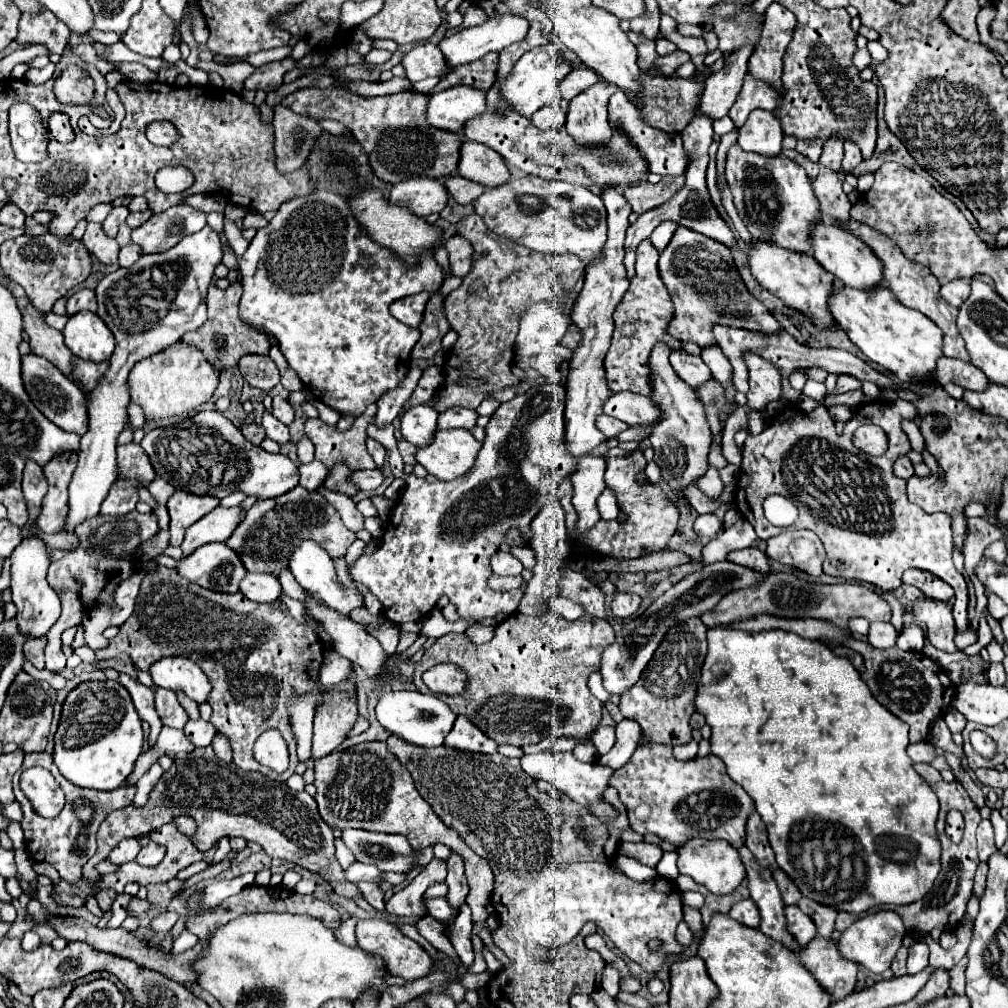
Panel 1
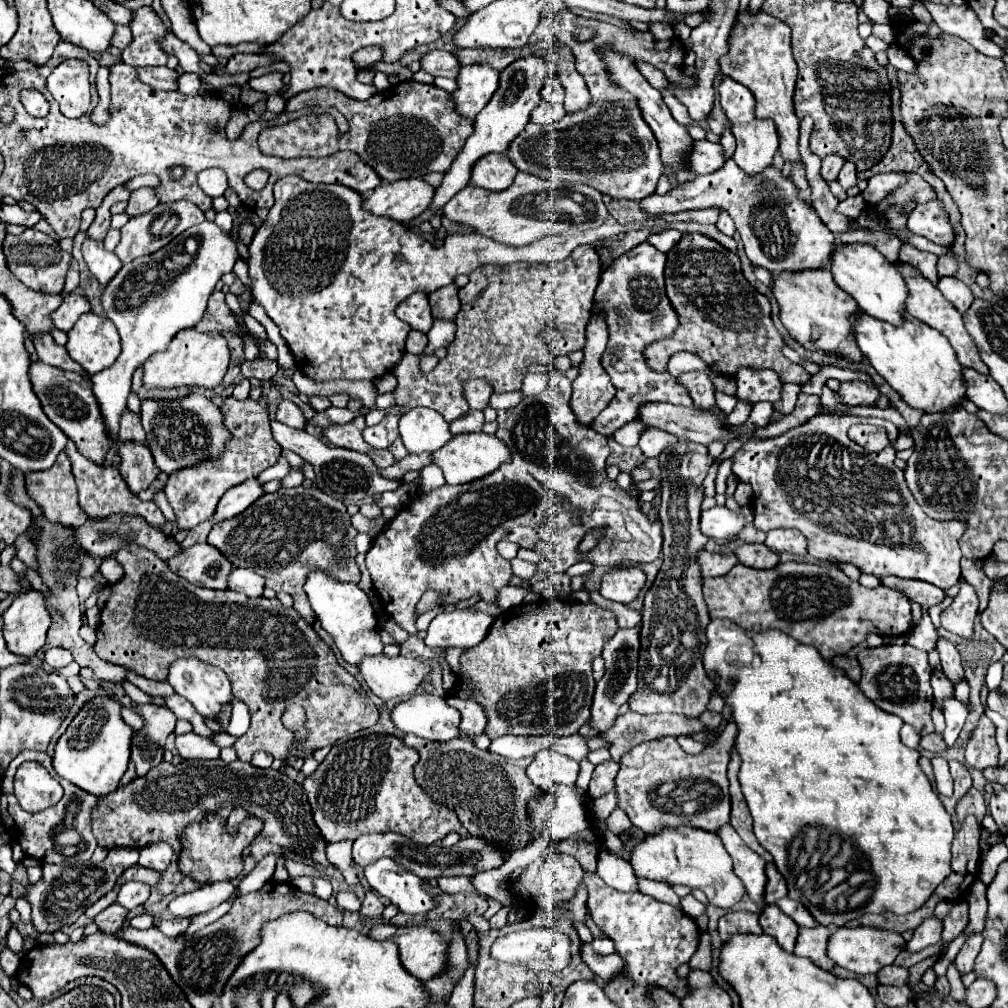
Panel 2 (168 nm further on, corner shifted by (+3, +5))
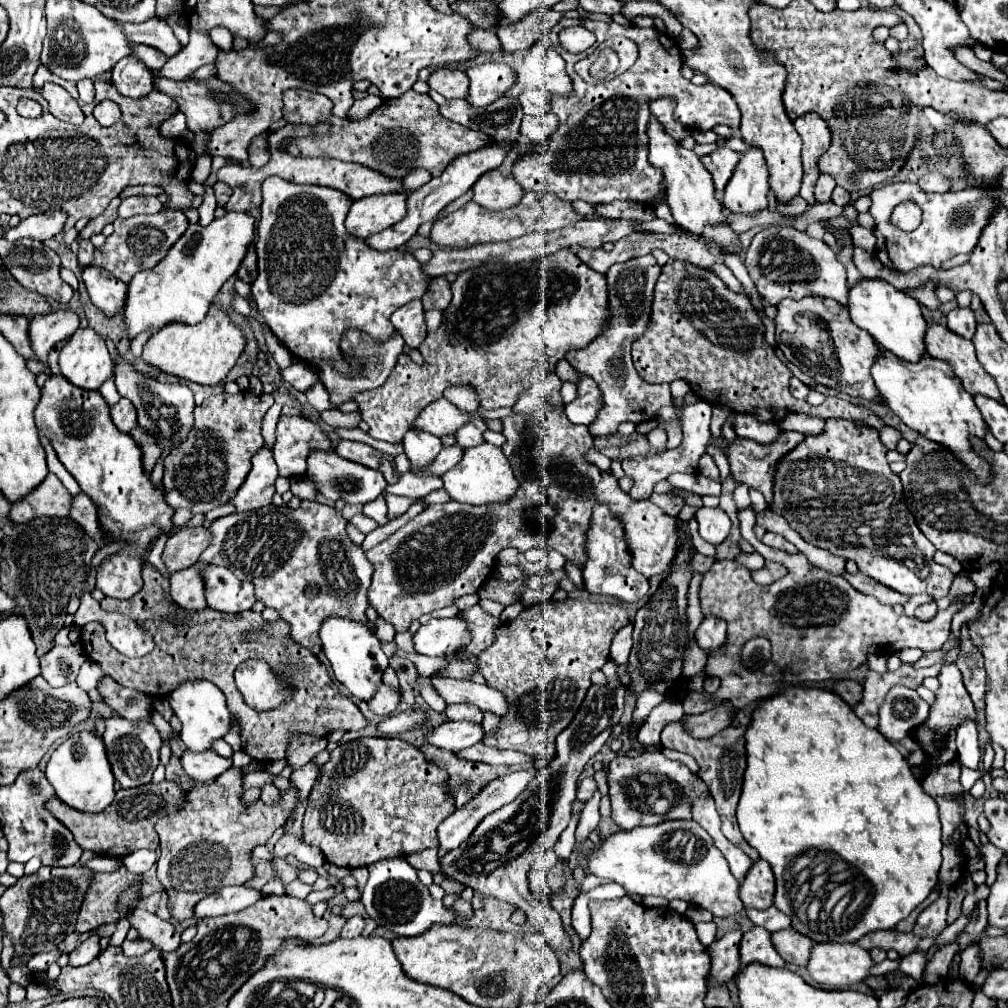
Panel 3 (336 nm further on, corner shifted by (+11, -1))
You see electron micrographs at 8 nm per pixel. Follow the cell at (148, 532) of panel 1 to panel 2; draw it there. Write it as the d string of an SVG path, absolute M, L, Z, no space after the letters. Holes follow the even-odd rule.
M72 442L66 444L64 452L66 452L68 458L70 458L72 474L74 474L76 484L78 484L80 506L82 506L82 510L84 510L90 518L135 512L142 516L146 522L150 522L152 526L162 526L162 524L166 524L166 518L164 518L164 514L160 512L160 508L158 508L154 502L142 502L136 494L132 494L130 488L128 488L128 484L124 484L124 478L120 476L120 472L118 472L116 468L98 468L96 464L92 464L90 460L86 460L82 454L78 454L78 450L76 450L76 446L74 446Z

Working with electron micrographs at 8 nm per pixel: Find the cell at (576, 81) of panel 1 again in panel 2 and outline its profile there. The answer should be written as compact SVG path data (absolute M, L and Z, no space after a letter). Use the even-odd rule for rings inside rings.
M554 76L546 78L540 94L542 94L542 100L546 100L546 102L564 102L564 88L560 86L558 78L554 78Z

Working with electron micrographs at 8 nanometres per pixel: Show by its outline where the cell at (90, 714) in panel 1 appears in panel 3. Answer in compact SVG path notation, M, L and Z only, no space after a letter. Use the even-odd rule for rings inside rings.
M82 730L74 736L66 738L50 756L46 766L46 778L54 786L56 796L82 812L100 812L104 810L114 798L114 774L108 762L108 754L104 748L102 736L94 730Z

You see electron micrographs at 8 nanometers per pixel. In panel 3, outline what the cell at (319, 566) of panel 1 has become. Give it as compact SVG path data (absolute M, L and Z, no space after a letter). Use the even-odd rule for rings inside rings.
M330 616L320 626L320 640L336 680L342 682L350 690L350 694L368 702L368 698L372 698L376 690L376 682L382 680L382 672L388 666L388 656L382 652L378 636L364 622Z

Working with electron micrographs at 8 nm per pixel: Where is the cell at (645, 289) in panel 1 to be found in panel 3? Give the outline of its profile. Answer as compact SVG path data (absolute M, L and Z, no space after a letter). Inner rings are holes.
M654 256L632 258L622 264L614 264L606 272L608 280L608 312L610 318L602 326L602 334L594 338L584 350L570 352L566 360L582 374L588 374L596 380L602 390L604 406L598 418L588 426L592 436L610 436L618 430L622 422L642 424L654 420L658 410L664 406L674 406L674 398L668 384L646 384L638 374L630 358L630 346L638 340L650 326L650 308L652 308L652 292L656 280L660 276L660 266Z

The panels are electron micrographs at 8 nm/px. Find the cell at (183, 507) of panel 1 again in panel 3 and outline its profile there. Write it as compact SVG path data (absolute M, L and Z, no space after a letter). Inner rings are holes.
M216 392L196 406L192 434L164 458L164 500L168 506L188 508L192 514L206 514L222 506L236 494L252 468L252 456L262 448L262 416L274 404L270 394L254 396L252 392L226 394Z

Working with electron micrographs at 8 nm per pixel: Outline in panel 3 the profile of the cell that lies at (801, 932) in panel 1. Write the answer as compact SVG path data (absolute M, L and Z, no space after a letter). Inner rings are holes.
M754 926L742 936L740 944L740 956L742 956L742 966L750 962L762 962L766 966L784 966L784 958L776 952L770 932L764 930L762 926Z

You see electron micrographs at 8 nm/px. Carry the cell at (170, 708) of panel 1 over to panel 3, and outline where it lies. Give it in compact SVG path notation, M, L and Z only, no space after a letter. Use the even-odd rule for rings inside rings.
M108 718L106 720L106 730L102 734L106 750L108 750L108 760L112 762L112 772L114 778L120 782L122 788L134 788L140 784L146 784L152 780L152 774L158 766L158 752L162 746L160 732L156 730L154 724L150 722L132 722L128 718Z

